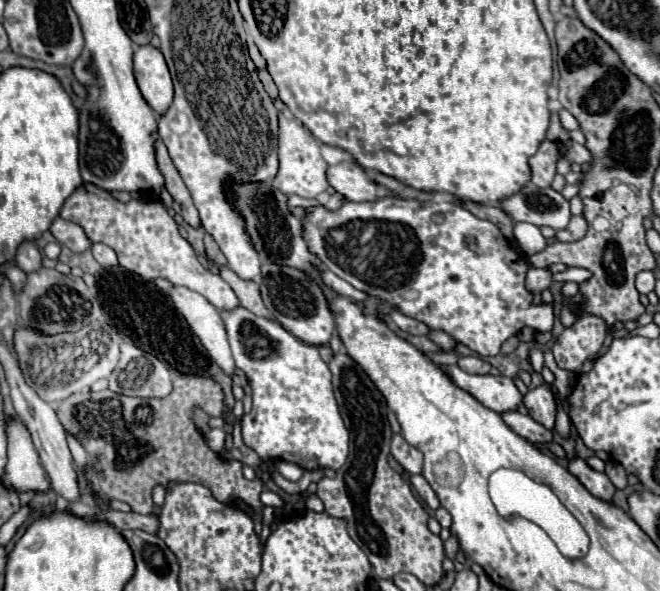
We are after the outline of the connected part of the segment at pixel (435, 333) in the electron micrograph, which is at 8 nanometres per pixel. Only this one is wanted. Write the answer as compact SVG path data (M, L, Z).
M429 330L427 338L433 340L443 352L453 352L453 350L455 350L455 344L457 344L457 342L455 342L449 334L445 334L443 330Z

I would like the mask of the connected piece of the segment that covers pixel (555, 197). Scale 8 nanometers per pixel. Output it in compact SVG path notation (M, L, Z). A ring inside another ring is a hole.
M533 184L523 186L517 194L503 198L499 206L509 214L513 222L531 222L535 226L551 226L561 230L571 220L569 202L551 188L537 188Z

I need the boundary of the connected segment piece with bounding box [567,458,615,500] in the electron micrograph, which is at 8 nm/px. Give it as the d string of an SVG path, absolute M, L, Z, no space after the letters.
M573 458L573 460L569 462L567 470L569 470L573 476L577 476L579 482L581 482L593 496L597 496L597 498L601 498L601 500L611 500L611 498L613 498L615 486L609 482L607 474L591 470L585 460Z

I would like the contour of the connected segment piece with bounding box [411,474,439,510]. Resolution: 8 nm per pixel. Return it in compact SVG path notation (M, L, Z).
M421 474L411 476L411 486L413 486L413 490L427 502L427 506L429 506L431 510L437 510L437 508L439 508L439 500L437 500L433 488L429 486L429 482L427 482Z

